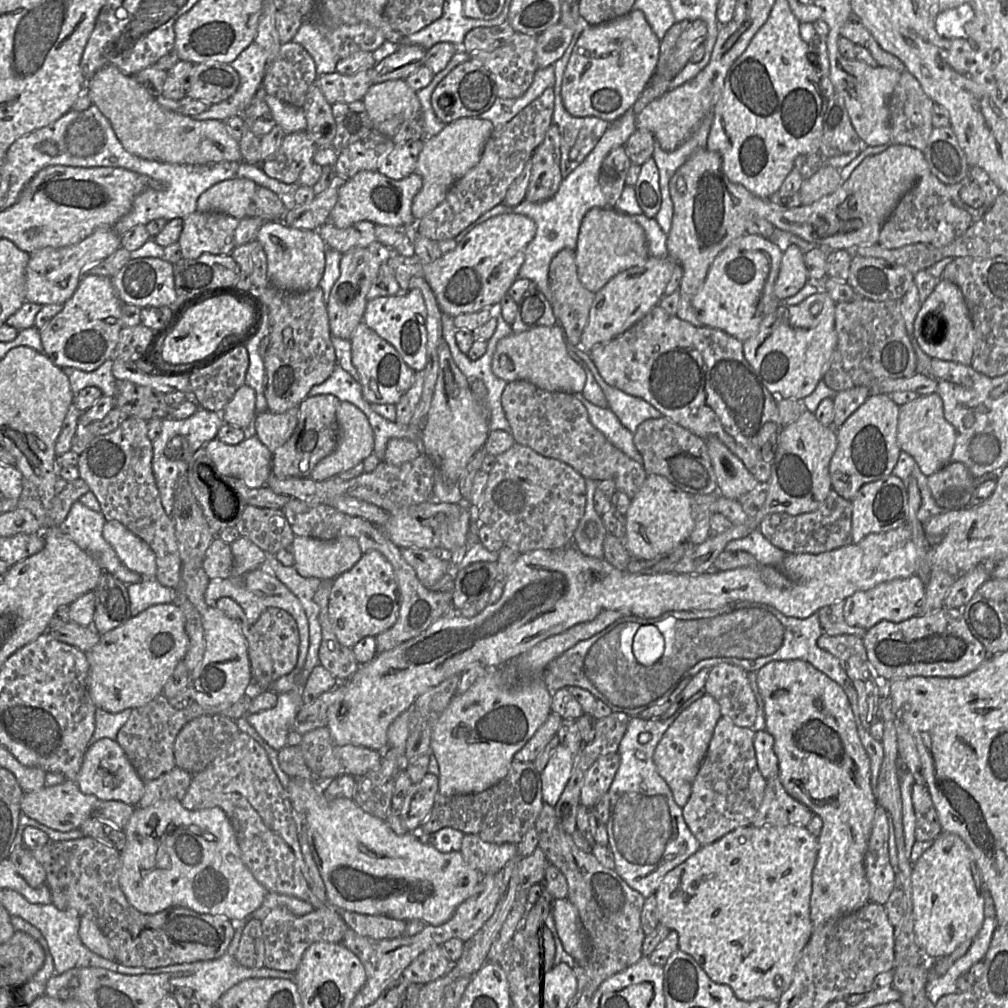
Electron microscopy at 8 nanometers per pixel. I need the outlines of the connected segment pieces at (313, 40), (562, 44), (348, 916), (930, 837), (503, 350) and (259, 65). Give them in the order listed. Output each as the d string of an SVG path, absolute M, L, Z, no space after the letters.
M303 21L292 42L302 45L313 58L318 76L336 72L340 59L328 39L310 21Z
M560 22L538 34L535 47L538 68L553 65L564 54L573 34L573 26L567 26Z
M338 910L347 926L357 934L373 939L394 939L401 937L407 926L403 920L381 915L367 915Z
M914 782L911 789L911 799L916 817L916 841L933 841L943 832L943 829L926 784Z
M560 325L539 326L522 333L511 333L496 345L492 359L492 371L510 383L526 380L549 392L576 394L583 390L586 381L584 369L575 362L567 351L567 341Z
M254 41L247 46L230 65L239 75L239 86L228 99L209 105L209 107L191 116L197 120L216 119L226 121L228 118L243 115L244 110L252 102L257 90L262 85L267 71L267 54Z

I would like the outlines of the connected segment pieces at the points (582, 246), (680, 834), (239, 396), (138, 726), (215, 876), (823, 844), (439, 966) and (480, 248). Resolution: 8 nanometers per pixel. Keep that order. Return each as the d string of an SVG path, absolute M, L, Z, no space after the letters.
M591 208L584 216L577 240L576 266L582 285L593 293L618 273L643 265L650 257L643 228L629 215L614 208Z
M698 691L668 719L632 717L619 744L620 765L607 791L609 819L605 825L615 871L634 890L648 898L667 872L683 863L702 846L690 831L666 781L659 775L653 755L663 734L679 714L705 694Z
M244 384L221 412L224 423L249 430L256 417L254 389Z
M248 693L244 695L228 708L218 708L217 706L203 707L193 702L184 709L175 709L163 694L159 694L149 703L132 709L131 715L119 729L115 740L121 746L137 774L145 783L160 777L175 767L174 743L177 734L185 724L201 715L221 714L233 720L246 717L254 694Z
M177 799L162 800L146 808L137 805L123 830L126 844L120 852L120 884L129 902L143 913L181 906L237 923L256 911L268 893L245 865L233 826L220 807L188 810Z
M803 660L772 661L756 671L756 682L763 699L765 713L765 730L774 738L774 752L778 758L778 776L786 792L806 805L814 815L821 817L823 825L818 839L818 853L812 872L812 893L810 897L810 918L813 928L823 926L829 920L836 920L863 907L869 900L870 886L865 874L864 857L872 829L877 798L871 788L870 759L864 749L857 732L857 725L853 716L849 699L839 684L827 675L817 670L810 663Z
M441 946L432 947L417 956L405 968L401 977L412 983L428 984L444 976L451 966Z
M515 213L500 214L474 227L457 243L454 250L442 254L433 262L425 263L415 254L405 257L393 252L386 259L386 263L392 269L401 292L409 291L408 282L412 277L422 277L431 287L441 312L454 318L460 314L488 309L500 303L517 279L520 267L525 260L526 247L535 233L536 223L531 218Z

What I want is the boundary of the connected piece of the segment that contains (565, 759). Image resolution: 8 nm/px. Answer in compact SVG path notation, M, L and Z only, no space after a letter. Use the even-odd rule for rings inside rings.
M559 744L551 753L540 773L542 800L555 806L572 774L575 756L566 746Z

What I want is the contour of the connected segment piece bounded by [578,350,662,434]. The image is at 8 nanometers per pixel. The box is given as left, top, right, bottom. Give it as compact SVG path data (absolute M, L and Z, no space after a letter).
M579 350L578 356L586 363L602 389L608 408L630 432L634 434L637 427L648 419L662 417L662 414L645 400L626 394L607 384L587 351Z

